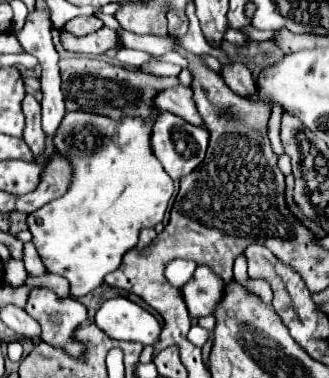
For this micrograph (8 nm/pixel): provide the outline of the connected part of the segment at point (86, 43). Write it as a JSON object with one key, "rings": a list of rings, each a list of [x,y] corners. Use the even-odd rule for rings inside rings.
{"rings":[[[103,27],[95,33],[89,33],[85,37],[73,37],[71,33],[63,31],[61,33],[61,43],[67,51],[73,51],[73,53],[85,53],[85,55],[101,55],[109,49],[115,49],[117,43],[119,43],[119,35],[109,29],[109,27]]]}

